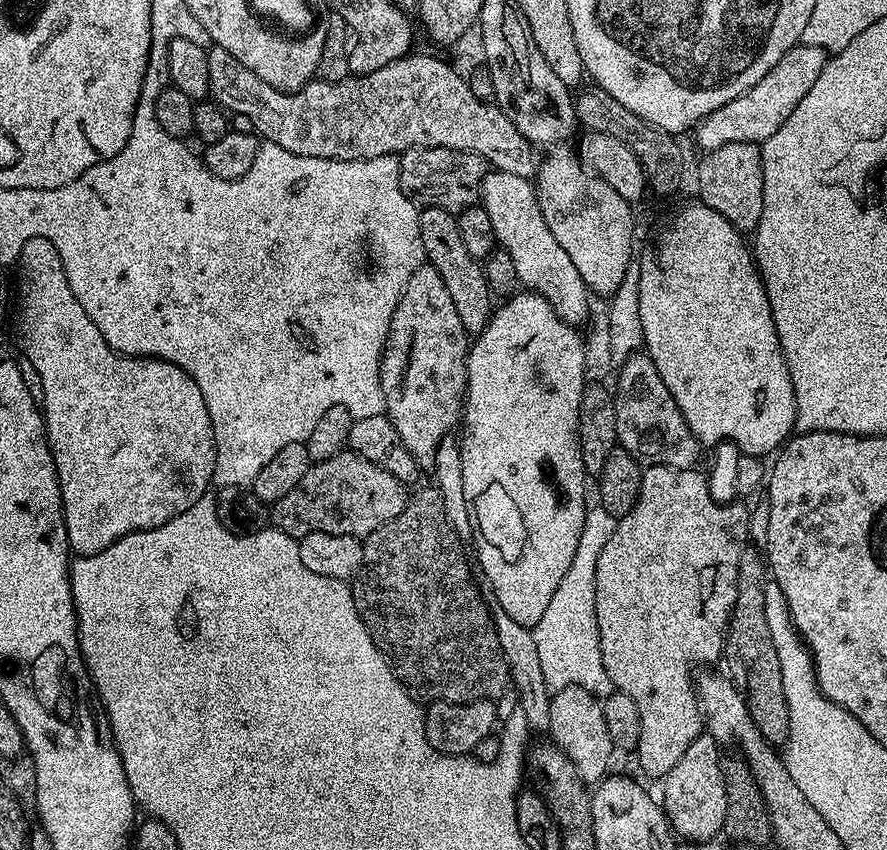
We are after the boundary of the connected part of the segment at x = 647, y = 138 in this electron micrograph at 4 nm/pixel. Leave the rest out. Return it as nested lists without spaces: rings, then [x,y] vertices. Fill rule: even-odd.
[[[593,88],[584,94],[577,95],[577,121],[587,130],[610,134],[623,144],[630,146],[632,152],[640,160],[645,175],[649,178],[650,186],[660,194],[670,194],[676,191],[684,178],[684,158],[677,140],[671,133],[654,127],[647,120],[628,110],[612,95],[601,88]]]

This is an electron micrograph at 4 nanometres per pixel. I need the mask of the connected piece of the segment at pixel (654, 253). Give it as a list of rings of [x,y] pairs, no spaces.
[[[696,202],[689,208],[680,208],[672,217],[662,219],[662,228],[654,237],[654,242],[646,246],[646,255],[638,261],[640,268],[641,328],[646,330],[646,344],[656,351],[654,361],[660,374],[672,393],[672,397],[680,405],[680,413],[688,417],[690,430],[700,441],[704,436],[716,436],[721,442],[731,442],[740,436],[741,449],[747,444],[756,444],[756,420],[764,420],[764,412],[772,412],[772,420],[794,420],[788,412],[788,400],[792,395],[790,380],[780,380],[780,364],[784,356],[772,356],[772,335],[776,333],[774,324],[764,324],[764,304],[768,301],[766,290],[762,287],[762,277],[754,270],[754,252],[751,247],[744,248],[745,233],[728,223],[726,218],[718,214],[718,210],[705,208],[703,203]]]

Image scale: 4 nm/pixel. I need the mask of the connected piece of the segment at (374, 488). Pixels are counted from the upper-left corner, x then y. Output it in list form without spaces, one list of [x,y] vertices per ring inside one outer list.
[[[341,456],[339,460],[316,468],[291,496],[282,497],[271,505],[271,527],[293,538],[315,532],[338,536],[368,532],[400,511],[404,489],[402,481],[384,471],[379,464],[371,464],[363,456],[358,460]]]

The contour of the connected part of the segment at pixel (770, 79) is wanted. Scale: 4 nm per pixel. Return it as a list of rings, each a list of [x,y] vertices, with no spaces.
[[[799,43],[790,49],[768,73],[763,76],[750,90],[738,94],[726,106],[714,110],[705,120],[700,121],[694,129],[698,143],[704,147],[705,153],[718,150],[718,146],[726,146],[730,142],[750,142],[760,144],[768,140],[790,114],[794,114],[794,106],[806,98],[810,86],[818,82],[818,74],[822,74],[826,63],[826,53],[823,48]]]

